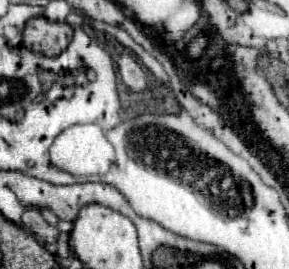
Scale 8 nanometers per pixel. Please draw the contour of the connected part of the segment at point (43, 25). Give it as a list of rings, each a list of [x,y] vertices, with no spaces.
[[[32,17],[24,27],[24,47],[46,57],[60,55],[72,39],[68,23],[52,23],[46,17]]]

